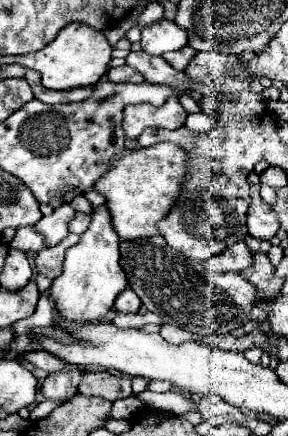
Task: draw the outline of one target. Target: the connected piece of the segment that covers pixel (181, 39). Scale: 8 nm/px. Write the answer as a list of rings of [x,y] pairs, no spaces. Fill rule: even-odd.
[[[160,19],[142,29],[142,49],[150,55],[162,55],[166,51],[178,51],[188,43],[188,35],[172,21]]]

